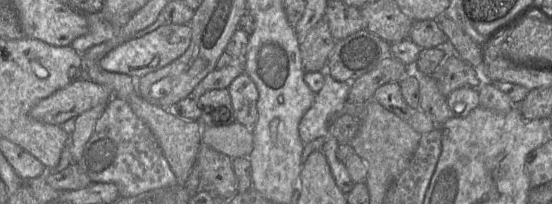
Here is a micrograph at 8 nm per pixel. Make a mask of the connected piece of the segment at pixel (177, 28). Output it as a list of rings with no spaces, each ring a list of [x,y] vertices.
[[[166,23],[140,38],[130,39],[120,44],[106,54],[99,64],[108,72],[122,73],[138,79],[179,58],[188,49],[190,42],[191,27],[189,23],[182,25]]]

